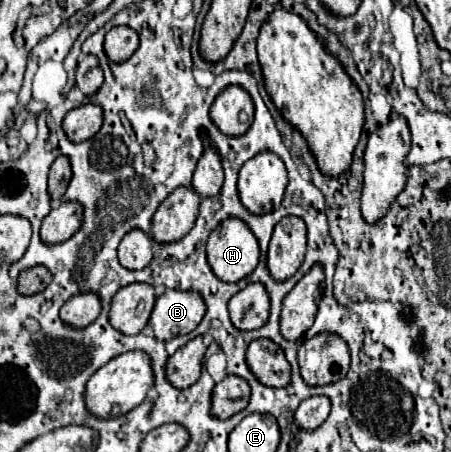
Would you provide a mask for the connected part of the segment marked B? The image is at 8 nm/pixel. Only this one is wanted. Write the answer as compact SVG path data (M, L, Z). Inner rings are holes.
M167 290L157 298L149 326L159 340L171 340L181 334L189 334L203 320L205 302L197 292Z

